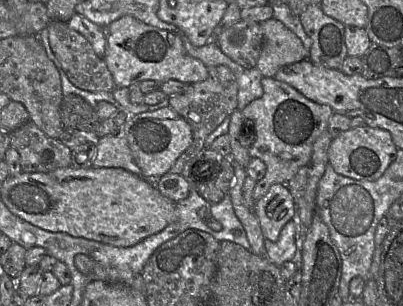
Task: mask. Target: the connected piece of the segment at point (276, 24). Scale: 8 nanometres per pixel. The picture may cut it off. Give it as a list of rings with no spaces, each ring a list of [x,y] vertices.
[[[271,18],[259,23],[264,44],[256,68],[265,77],[274,77],[286,65],[307,59],[301,40],[281,21]]]

